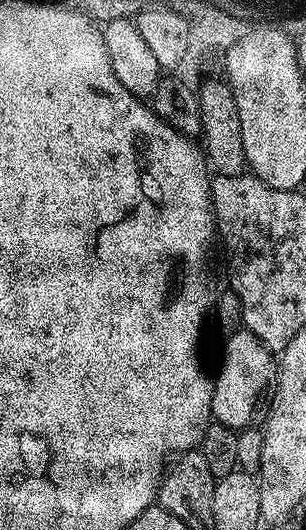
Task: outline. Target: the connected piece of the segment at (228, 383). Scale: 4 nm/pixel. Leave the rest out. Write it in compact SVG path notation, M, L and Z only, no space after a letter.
M244 327L236 333L228 334L224 340L225 350L221 353L221 366L217 369L217 377L215 373L212 378L213 421L240 431L258 424L275 385L277 365L274 354L267 347L263 347L263 343L259 343L259 339L255 339L255 335L251 335Z

